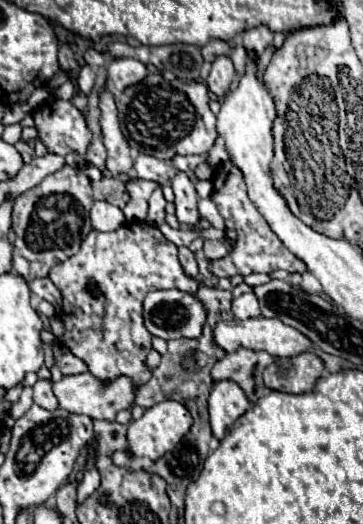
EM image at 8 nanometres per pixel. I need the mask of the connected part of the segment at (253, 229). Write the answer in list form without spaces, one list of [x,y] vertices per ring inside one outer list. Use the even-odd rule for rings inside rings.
[[[225,161],[221,167],[213,171],[213,193],[211,199],[217,205],[221,217],[225,219],[225,229],[233,229],[237,233],[237,239],[233,243],[233,249],[223,259],[209,261],[209,271],[215,277],[227,277],[233,275],[251,275],[251,273],[271,273],[275,269],[285,269],[289,273],[305,273],[307,267],[301,259],[297,259],[279,239],[273,237],[271,227],[265,223],[265,217],[259,213],[255,203],[247,197],[247,185],[243,181],[243,173],[233,165],[233,161]]]

